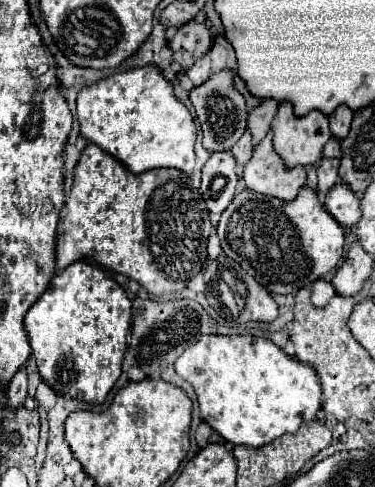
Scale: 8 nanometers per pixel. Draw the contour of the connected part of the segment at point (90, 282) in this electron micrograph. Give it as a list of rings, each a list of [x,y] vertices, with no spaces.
[[[75,262],[57,272],[49,288],[25,314],[25,330],[29,336],[31,352],[37,360],[41,380],[59,396],[85,400],[89,404],[103,404],[113,384],[121,374],[121,362],[127,350],[127,332],[131,326],[131,300],[125,290],[97,266]]]

